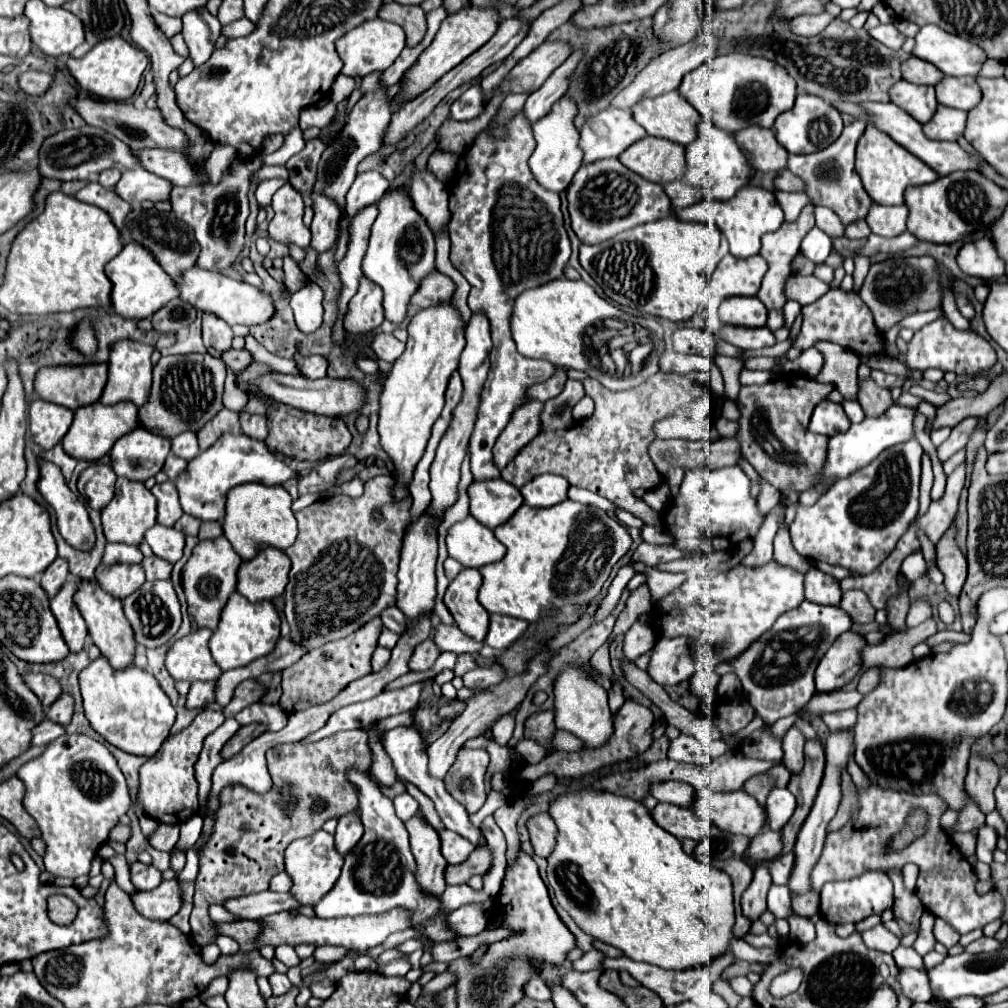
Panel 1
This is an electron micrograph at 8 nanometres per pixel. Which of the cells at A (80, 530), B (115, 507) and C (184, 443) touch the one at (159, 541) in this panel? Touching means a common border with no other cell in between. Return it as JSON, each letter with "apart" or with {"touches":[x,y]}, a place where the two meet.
{"A":"apart","B":{"touches":[147,530]},"C":"apart"}

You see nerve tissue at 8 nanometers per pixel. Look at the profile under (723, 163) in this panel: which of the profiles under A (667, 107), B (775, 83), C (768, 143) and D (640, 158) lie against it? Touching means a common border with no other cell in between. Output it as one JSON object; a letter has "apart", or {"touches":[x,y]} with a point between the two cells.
{"A":{"touches":[696,135]},"B":{"touches":[726,131]},"C":{"touches":[744,153]},"D":{"touches":[685,163]}}

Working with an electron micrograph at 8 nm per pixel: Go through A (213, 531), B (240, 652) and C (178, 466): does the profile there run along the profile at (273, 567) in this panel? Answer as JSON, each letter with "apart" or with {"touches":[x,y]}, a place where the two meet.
{"A":"apart","B":{"touches":[250,600]},"C":"apart"}

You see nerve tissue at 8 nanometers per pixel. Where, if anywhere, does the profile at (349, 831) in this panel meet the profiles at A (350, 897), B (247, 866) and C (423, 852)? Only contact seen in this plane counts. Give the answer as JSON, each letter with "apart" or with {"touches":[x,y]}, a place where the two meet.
{"A":{"touches":[362,833]},"B":{"touches":[347,813]},"C":"apart"}

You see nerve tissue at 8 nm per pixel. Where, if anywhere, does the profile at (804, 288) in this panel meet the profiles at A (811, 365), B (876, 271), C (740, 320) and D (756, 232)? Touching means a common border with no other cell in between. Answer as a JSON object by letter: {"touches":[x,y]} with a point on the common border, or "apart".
{"A":"apart","B":"apart","C":"apart","D":"apart"}

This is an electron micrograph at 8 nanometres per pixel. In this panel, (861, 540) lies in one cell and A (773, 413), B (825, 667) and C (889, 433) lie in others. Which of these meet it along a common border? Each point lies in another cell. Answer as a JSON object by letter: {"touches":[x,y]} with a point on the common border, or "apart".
{"A":{"touches":[791,487]},"B":"apart","C":{"touches":[866,464]}}

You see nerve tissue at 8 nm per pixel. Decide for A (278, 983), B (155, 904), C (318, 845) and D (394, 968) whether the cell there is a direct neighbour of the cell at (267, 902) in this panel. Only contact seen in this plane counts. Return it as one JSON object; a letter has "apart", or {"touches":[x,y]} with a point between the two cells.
{"A":"apart","B":"apart","C":{"touches":[294,898]},"D":"apart"}

